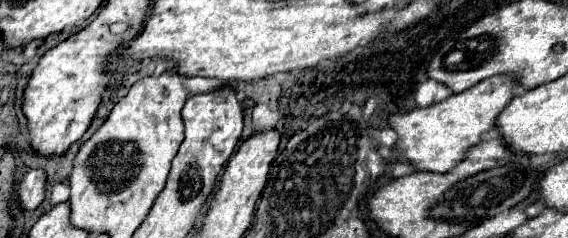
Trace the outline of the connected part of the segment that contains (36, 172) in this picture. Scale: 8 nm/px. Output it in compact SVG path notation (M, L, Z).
M42 168L28 170L26 176L20 180L20 190L18 190L22 208L24 210L36 210L40 206L40 202L44 200L46 186L48 186L48 176Z

